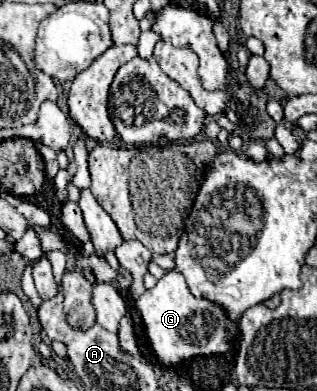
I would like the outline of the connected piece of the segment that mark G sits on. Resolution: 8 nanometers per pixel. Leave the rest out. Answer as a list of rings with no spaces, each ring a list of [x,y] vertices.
[[[168,271],[156,287],[144,291],[136,301],[136,307],[146,325],[150,345],[162,365],[176,365],[198,355],[226,353],[238,335],[238,321],[232,321],[216,303],[194,297],[184,275],[178,271]]]

